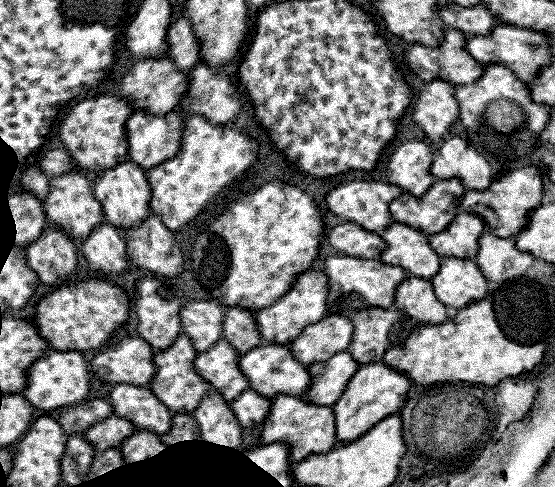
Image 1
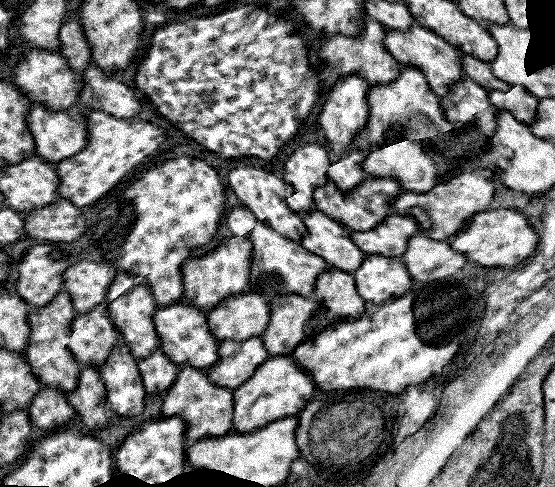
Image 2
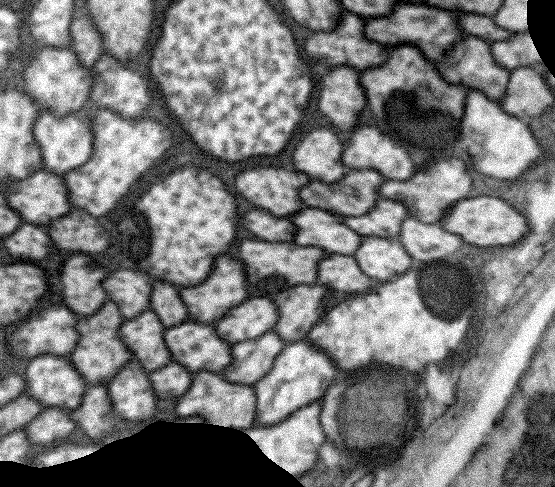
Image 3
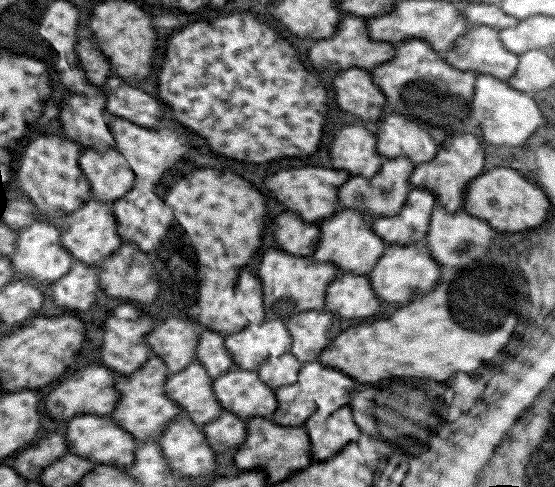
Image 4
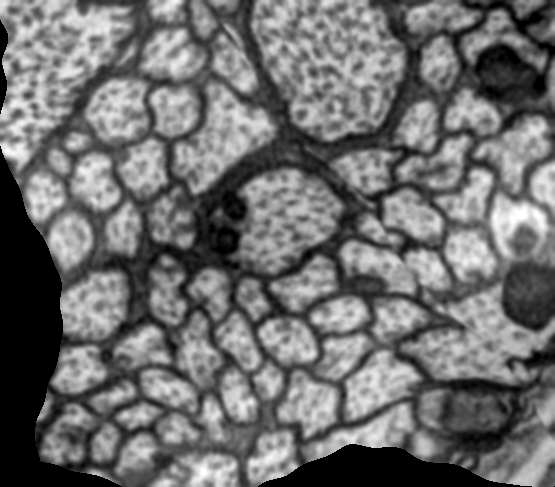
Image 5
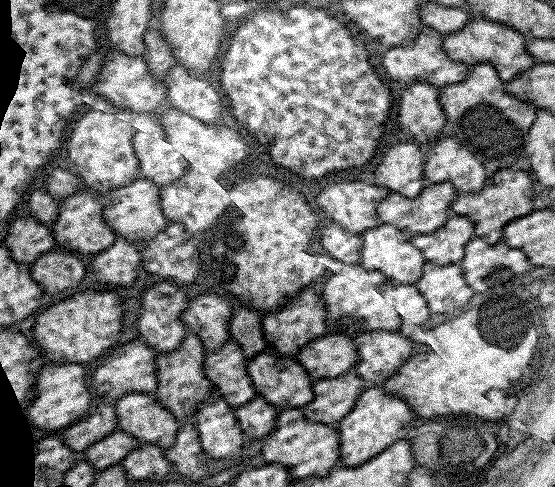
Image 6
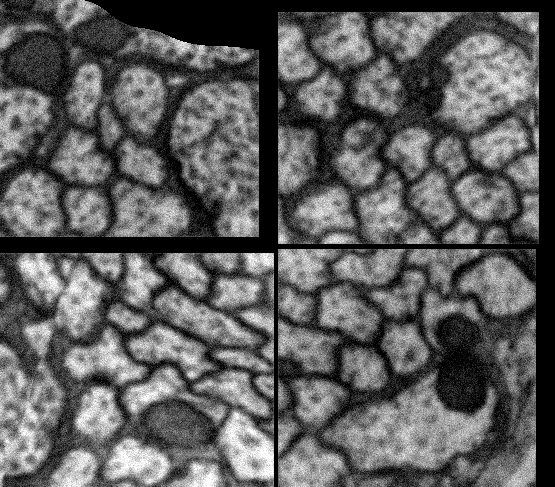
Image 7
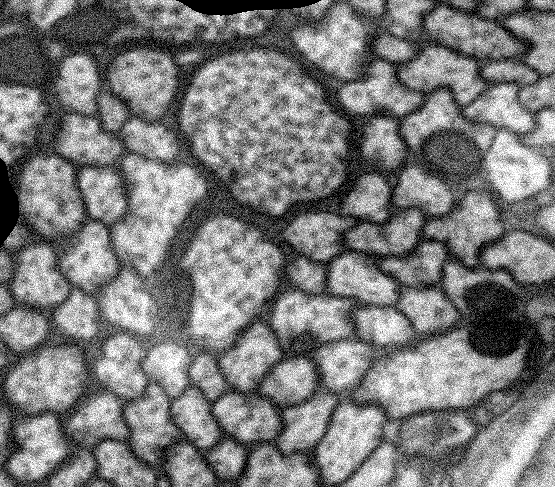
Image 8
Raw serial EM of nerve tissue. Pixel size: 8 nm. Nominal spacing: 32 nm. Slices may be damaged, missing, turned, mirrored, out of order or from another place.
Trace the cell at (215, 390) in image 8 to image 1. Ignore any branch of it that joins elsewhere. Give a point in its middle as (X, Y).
(240, 331)

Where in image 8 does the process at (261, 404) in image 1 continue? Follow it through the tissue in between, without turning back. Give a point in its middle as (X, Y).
(229, 458)

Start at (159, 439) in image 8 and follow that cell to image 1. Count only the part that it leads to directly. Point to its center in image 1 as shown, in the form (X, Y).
(179, 387)

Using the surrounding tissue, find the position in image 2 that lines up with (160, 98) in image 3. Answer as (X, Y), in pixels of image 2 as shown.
(148, 106)

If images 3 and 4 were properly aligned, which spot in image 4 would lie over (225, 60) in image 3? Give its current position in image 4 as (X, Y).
(232, 82)

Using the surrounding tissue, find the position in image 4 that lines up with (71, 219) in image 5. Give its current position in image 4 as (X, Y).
(15, 290)

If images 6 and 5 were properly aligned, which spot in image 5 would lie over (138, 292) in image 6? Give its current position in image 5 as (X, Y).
(140, 268)

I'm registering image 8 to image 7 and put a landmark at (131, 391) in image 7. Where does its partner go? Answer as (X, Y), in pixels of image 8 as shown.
(412, 122)

